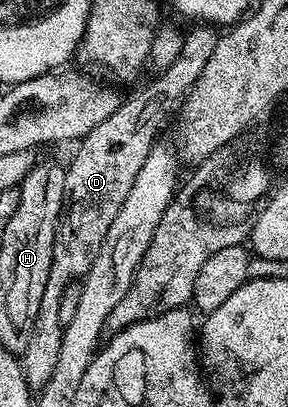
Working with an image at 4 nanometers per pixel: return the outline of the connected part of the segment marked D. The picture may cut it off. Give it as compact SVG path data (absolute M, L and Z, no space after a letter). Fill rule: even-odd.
M212 26L191 28L194 29L183 33L181 53L170 68L161 71L157 80L138 89L129 100L127 97L121 102L106 122L98 122L98 126L94 126L94 130L75 145L76 157L64 168L64 197L54 234L50 274L46 278L46 290L42 290L42 302L38 305L38 318L34 318L30 342L19 357L29 389L44 388L57 366L64 333L64 325L58 318L63 292L88 275L98 250L102 250L102 242L106 242L106 230L110 230L118 210L122 210L122 202L126 202L126 194L130 194L130 186L134 186L134 178L138 178L138 170L142 170L142 162L146 162L150 150L158 143L159 136L156 135L160 127L175 110L176 104L178 108L192 91L202 70L206 70L206 62L210 62L210 54L214 54L217 29Z

